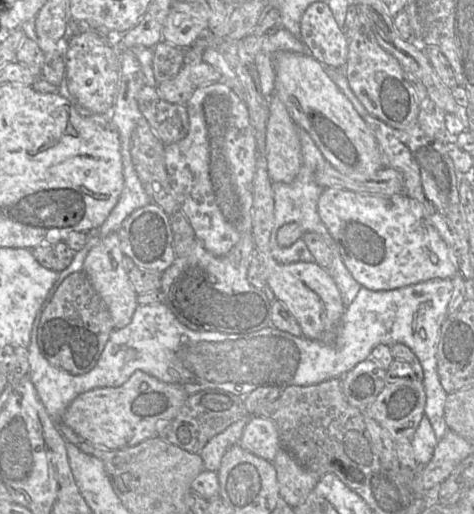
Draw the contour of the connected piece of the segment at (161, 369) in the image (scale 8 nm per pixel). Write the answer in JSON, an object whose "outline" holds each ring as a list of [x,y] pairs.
{"outline":[[[432,279],[426,282],[418,283],[413,286],[404,287],[400,289],[394,289],[394,290],[388,290],[388,291],[372,291],[367,288],[362,287],[354,301],[345,308],[344,313],[340,319],[339,324],[336,326],[336,335],[335,340],[332,344],[323,344],[319,341],[308,339],[304,336],[296,337],[294,335],[291,335],[290,333],[281,331],[273,326],[266,327],[264,329],[261,329],[259,331],[255,331],[248,334],[226,334],[226,333],[219,333],[219,332],[198,332],[188,329],[186,326],[181,324],[175,315],[170,311],[170,309],[165,304],[151,304],[151,305],[138,305],[136,308],[134,315],[132,317],[131,322],[122,329],[114,329],[109,337],[108,342],[106,343],[104,350],[102,354],[100,355],[100,358],[98,359],[98,362],[96,363],[95,367],[90,370],[89,372],[82,374],[82,375],[73,375],[68,373],[67,371],[60,369],[58,367],[55,367],[52,365],[40,352],[38,348],[38,344],[36,341],[36,334],[35,334],[35,324],[32,330],[32,336],[30,340],[30,344],[28,345],[28,352],[29,352],[29,365],[30,365],[30,371],[29,371],[29,378],[31,382],[33,383],[37,394],[39,396],[39,399],[45,406],[48,414],[51,416],[51,418],[56,422],[59,423],[61,420],[61,416],[66,410],[66,408],[69,406],[69,404],[80,394],[85,393],[87,391],[96,389],[96,388],[105,388],[105,387],[119,387],[123,385],[130,376],[136,372],[136,371],[142,371],[148,375],[151,375],[158,380],[165,382],[165,383],[171,383],[171,384],[179,384],[183,386],[183,388],[187,391],[188,394],[193,394],[197,391],[204,390],[204,389],[220,389],[225,392],[231,393],[233,395],[239,396],[241,398],[246,397],[249,393],[254,391],[255,389],[259,387],[277,387],[281,390],[290,387],[290,386],[311,386],[319,384],[323,381],[338,378],[341,379],[347,372],[349,372],[351,369],[353,369],[357,364],[360,362],[367,360],[370,358],[372,350],[380,344],[384,344],[387,346],[391,346],[396,343],[401,343],[406,345],[419,359],[420,364],[423,368],[424,372],[424,378],[423,378],[423,386],[426,393],[426,406],[425,406],[425,416],[429,419],[429,422],[432,425],[432,428],[435,432],[435,435],[438,440],[444,437],[444,435],[450,430],[448,427],[446,420],[445,420],[445,414],[444,414],[444,407],[445,402],[448,396],[448,393],[443,388],[440,378],[437,371],[437,349],[438,344],[440,341],[441,336],[441,330],[442,326],[445,322],[445,320],[448,317],[448,305],[451,300],[451,297],[453,295],[454,291],[454,285],[451,279]]]}

